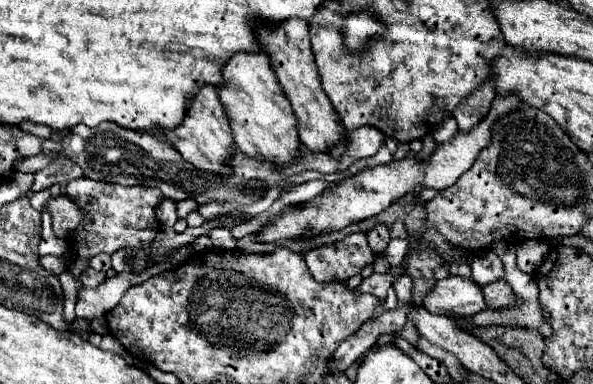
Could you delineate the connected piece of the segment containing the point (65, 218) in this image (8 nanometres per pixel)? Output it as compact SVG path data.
M59 194L57 198L49 200L47 210L53 216L53 234L57 238L65 238L69 232L73 232L85 216L83 210L77 206L77 202L65 194Z

